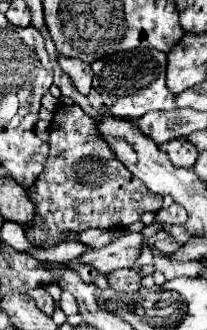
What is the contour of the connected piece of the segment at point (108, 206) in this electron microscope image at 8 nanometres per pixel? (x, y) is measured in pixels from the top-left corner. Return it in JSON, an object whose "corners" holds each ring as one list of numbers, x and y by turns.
{"corners":[[59,105,51,119,49,127,49,159,45,163,45,171,37,177,35,185,25,187,31,197,35,197,35,221,31,225,23,225,27,231,29,243,39,249,49,249,63,243,63,231,85,231,91,227,97,229,111,229,111,227,127,227,141,219,143,213,159,213,161,211,161,197,151,193,137,177,131,177,127,167,111,153,111,147,99,137,95,121,83,113,79,105]]}

